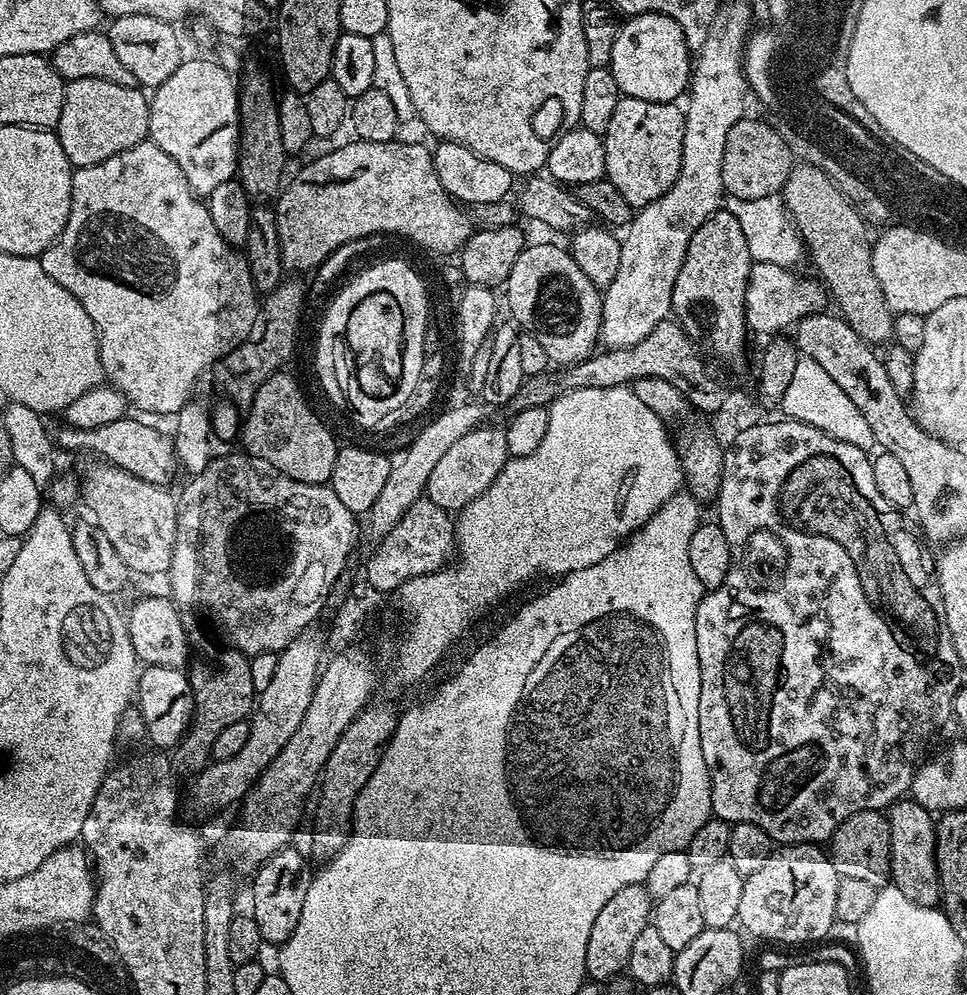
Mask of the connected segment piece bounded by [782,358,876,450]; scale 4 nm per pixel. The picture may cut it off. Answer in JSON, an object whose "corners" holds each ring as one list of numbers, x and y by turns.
{"corners":[[802,358,798,362,794,370,792,391,784,396,782,408,788,411,785,413,790,414,791,419,801,420,810,426,820,428,842,442,850,442,850,446,868,450,876,444,874,434,870,434,866,418,862,418,862,410,858,410,858,406,854,406,854,402,846,398,838,382,834,382,834,378,830,378,830,374,826,374,826,370,822,370,822,366,818,366,818,362,813,360]]}

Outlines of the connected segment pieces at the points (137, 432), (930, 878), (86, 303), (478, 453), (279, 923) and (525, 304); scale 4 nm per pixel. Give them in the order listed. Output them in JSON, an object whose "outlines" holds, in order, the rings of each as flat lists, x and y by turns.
{"outlines":[[[131,415,122,417,118,422,106,422,106,426,98,426,94,430,82,430,81,428,61,427,61,432,55,433,54,440,62,449,68,452,94,452,101,461,113,464,114,467,120,467,130,474,136,475,146,482,168,486,171,480,178,473,178,461,176,459,176,446,171,435,159,432,152,424,143,424,140,420,132,420]],[[901,798,886,812,890,826,890,870,891,883,910,902,918,906,937,907,940,899,940,875,936,869,936,820,929,809,917,800]],[[151,139,130,146,130,150,122,150,122,154,114,154,94,166,77,168,73,171,72,201,68,221,60,237,38,259,42,270,46,270,46,274,50,274,54,282,58,282,58,286,70,290,70,294,78,298,86,314,90,314,96,327,96,335,100,338,103,379,117,388,135,411,137,408,140,412,153,412,156,416,172,418,183,408,189,407,191,400,188,399,192,396,192,387,195,386,196,379,208,367,211,369,213,365,223,360,232,349,240,347,241,340,249,339,252,329,258,323,258,291,252,284,251,271,248,269,245,257,233,245,225,242,222,234,218,234,218,226,214,226,214,218,210,218,207,203,192,191,186,174,182,174,178,162,174,162,174,158,170,158,166,150,153,144]],[[481,426,470,434,462,434,450,450,446,450,443,456,434,466,430,474,430,482,426,489,426,499,434,502,434,506,442,506,450,514,459,513,478,494,482,494,498,478,498,474,504,468,504,463,510,457,506,446,506,434,503,427,488,428]],[[289,846,278,850,269,860,265,860,259,868,255,869,250,914,254,922,258,922,258,930,262,934,265,945,279,946,286,943,290,934,294,934,294,926,298,926,298,918,302,918,306,890,312,884,314,875,313,869,308,869,309,861,306,856,305,860,296,846]],[[532,244,520,251,518,254,518,262,514,262,514,270,510,270,510,278,506,285,508,291,508,308,512,311,511,319,525,332,532,332,534,338,538,338,538,342,542,346,542,350,546,350,549,361,556,366,569,366,577,364,580,360,586,360,589,356,597,351,598,341,600,338,600,327,602,326,602,292,601,289,594,286,594,282,590,282,590,278,586,278,586,274,582,274,582,270,578,270,578,262,574,262,571,251,567,247,559,248,556,244]]]}

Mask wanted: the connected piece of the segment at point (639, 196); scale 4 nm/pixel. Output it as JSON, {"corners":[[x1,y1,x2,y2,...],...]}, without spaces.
{"corners":[[624,96,604,132,606,179,618,186,622,198,630,202,633,210,662,198,678,178,682,166,684,112,676,107,675,103,646,102,642,98]]}

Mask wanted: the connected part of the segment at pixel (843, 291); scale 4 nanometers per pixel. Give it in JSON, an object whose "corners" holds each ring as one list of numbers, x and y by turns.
{"corners":[[803,162,793,165,791,174,788,175,787,182,784,184,782,199,797,232,800,233,801,240,804,241,810,260,812,256,812,262,819,272,817,275,829,290,831,297,833,294,839,306,837,309,844,320,869,344,880,346,880,343,888,340,886,343,889,343,895,335,895,315,886,303,877,275,874,274,872,240,870,236,868,238,869,227,853,206,852,201,823,170]]}

